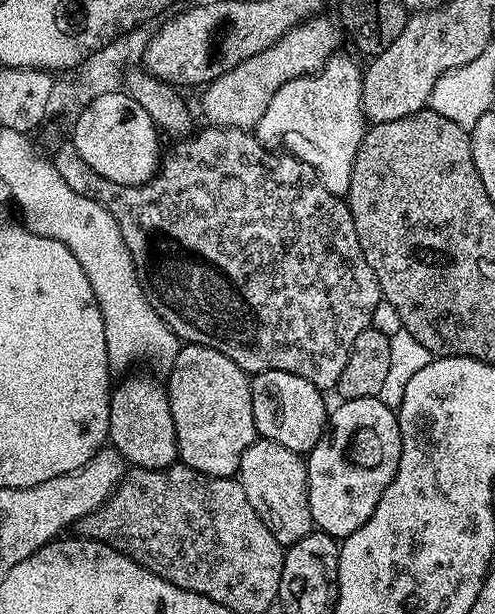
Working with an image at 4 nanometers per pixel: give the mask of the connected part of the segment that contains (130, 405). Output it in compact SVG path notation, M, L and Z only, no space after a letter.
M137 373L134 377L125 377L112 386L109 395L109 439L108 444L116 449L130 466L138 469L166 469L178 460L175 419L171 415L171 403L164 384L153 377L144 377Z

